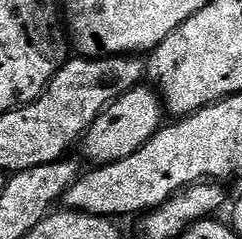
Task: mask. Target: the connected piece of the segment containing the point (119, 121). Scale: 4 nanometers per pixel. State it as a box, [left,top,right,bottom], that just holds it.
[80,83,164,166]

